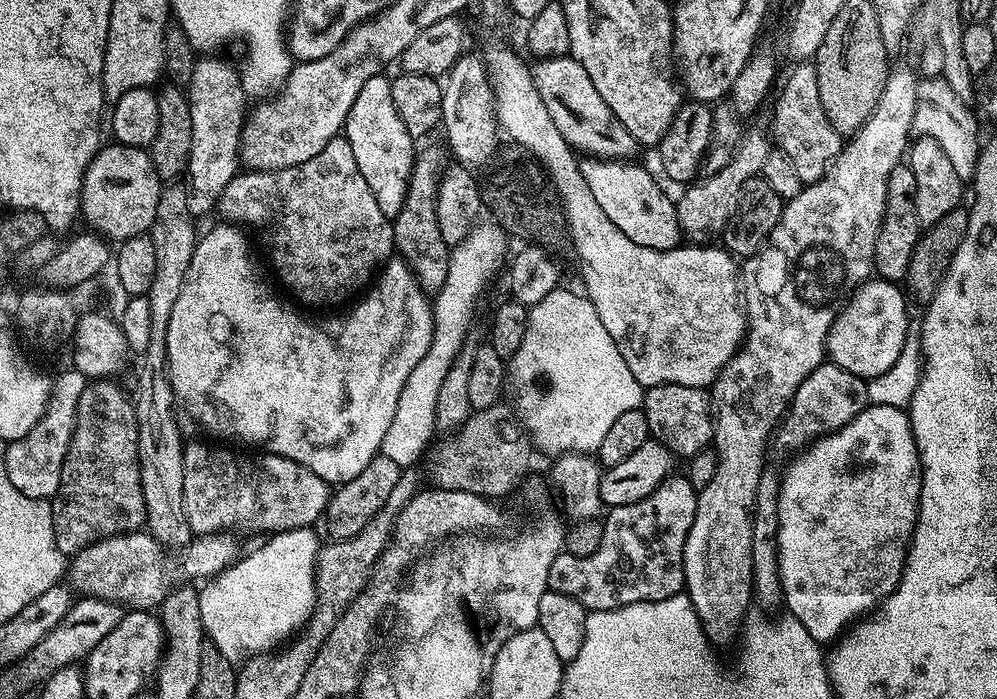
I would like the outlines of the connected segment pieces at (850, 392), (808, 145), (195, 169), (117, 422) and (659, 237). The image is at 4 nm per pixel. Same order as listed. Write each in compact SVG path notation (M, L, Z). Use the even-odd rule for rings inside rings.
M831 362L819 364L805 378L802 386L798 386L794 398L789 402L787 412L775 429L775 443L777 440L784 448L803 449L829 432L836 432L846 426L868 405L868 385L863 378Z
M806 60L791 65L787 72L792 80L783 77L776 96L776 109L772 112L772 136L775 147L790 157L797 168L798 178L804 184L812 184L824 176L834 157L838 155L844 142L841 133L833 127L822 107L819 97L817 72L815 65Z
M216 58L197 59L194 74L186 89L190 106L190 158L186 173L186 206L193 218L204 216L215 209L226 186L241 171L240 133L246 121L244 100L246 93L241 77L228 64Z
M112 378L89 379L82 398L78 398L74 438L70 438L62 478L50 501L54 542L65 558L99 540L145 527L136 406L133 397L128 397L116 383Z
M584 158L579 161L582 178L586 178L586 186L590 186L590 194L594 194L594 202L602 206L606 218L630 238L630 242L638 242L638 246L650 246L654 250L670 250L681 243L682 233L676 217L676 206L673 197L668 197L660 189L660 184L640 164L628 164L624 158Z

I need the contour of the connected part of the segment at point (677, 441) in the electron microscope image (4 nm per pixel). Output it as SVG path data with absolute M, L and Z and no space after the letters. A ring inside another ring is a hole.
M659 384L644 393L642 407L651 439L672 452L673 457L687 458L709 447L714 440L714 413L705 389L677 384Z

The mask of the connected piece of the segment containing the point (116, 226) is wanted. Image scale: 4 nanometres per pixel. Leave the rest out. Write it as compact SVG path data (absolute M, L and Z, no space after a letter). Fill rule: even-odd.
M115 142L109 144L109 148L108 145L101 147L84 172L80 209L95 231L119 242L143 236L151 229L158 210L162 182L154 170L151 155L145 149Z

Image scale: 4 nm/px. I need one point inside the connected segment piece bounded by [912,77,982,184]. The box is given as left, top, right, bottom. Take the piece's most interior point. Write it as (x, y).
(939, 113)

